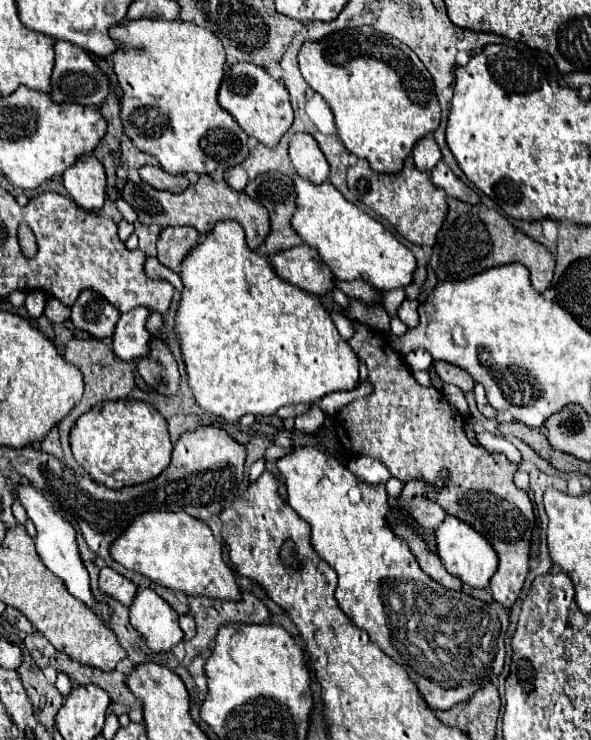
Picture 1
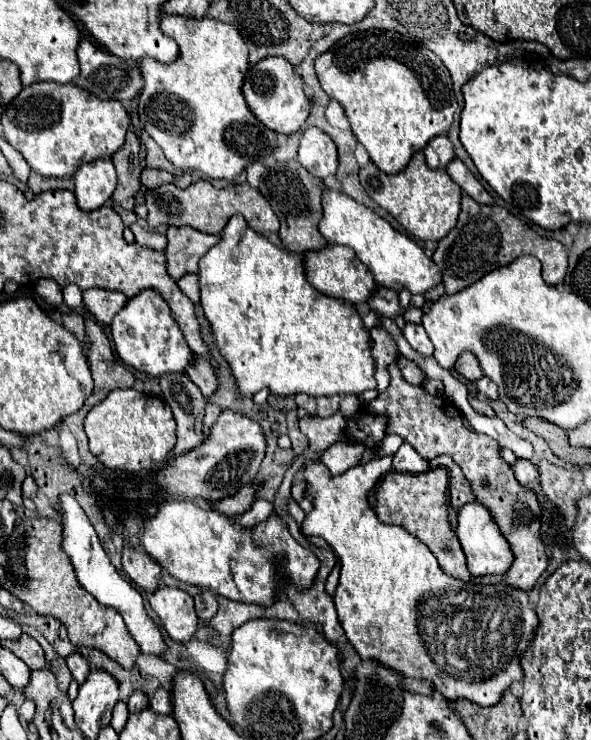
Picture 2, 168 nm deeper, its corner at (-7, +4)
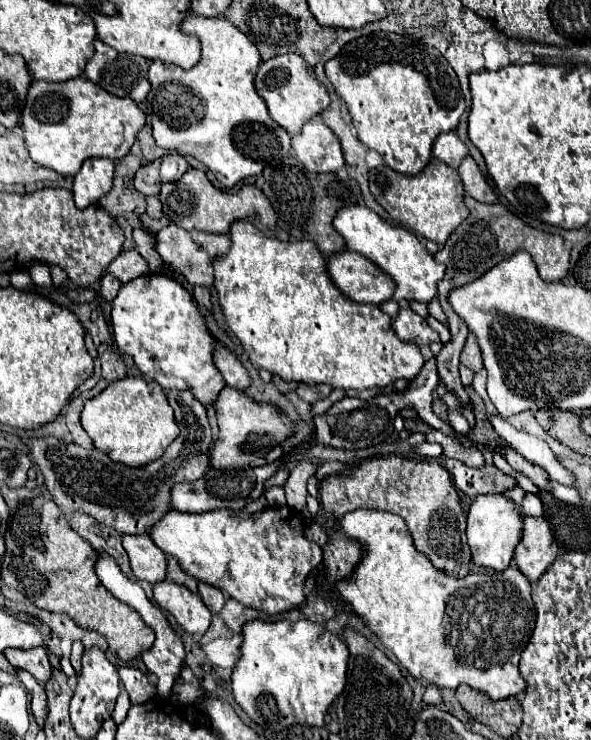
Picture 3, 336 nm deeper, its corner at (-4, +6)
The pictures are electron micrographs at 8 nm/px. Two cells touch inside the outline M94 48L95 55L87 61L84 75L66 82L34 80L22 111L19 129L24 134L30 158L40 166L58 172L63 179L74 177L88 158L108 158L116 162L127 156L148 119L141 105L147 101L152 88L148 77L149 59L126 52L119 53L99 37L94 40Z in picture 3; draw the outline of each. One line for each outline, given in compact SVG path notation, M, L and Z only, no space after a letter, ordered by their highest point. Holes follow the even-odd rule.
M101 39L94 40L95 55L87 61L84 77L91 82L98 84L106 92L119 97L129 97L135 103L144 104L147 101L148 94L151 91L151 82L148 77L150 61L143 56L128 54L126 52L119 53L111 46L102 42Z
M81 75L66 82L34 80L27 93L19 129L24 134L30 158L40 166L53 169L66 179L74 177L79 172L83 161L88 158L108 158L116 162L127 156L139 131L146 126L147 119L148 116L141 104L135 103L129 97L114 96Z

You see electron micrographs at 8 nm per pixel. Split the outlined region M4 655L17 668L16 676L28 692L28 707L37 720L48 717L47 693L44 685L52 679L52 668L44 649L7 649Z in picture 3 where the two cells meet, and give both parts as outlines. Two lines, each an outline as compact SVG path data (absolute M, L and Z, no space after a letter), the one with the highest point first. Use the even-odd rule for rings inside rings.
M7 649L4 650L4 655L13 667L30 672L40 685L45 685L52 679L54 668L49 663L44 649Z
M17 669L16 676L28 692L28 707L37 720L48 717L47 693L44 685L35 680L35 677L25 670Z

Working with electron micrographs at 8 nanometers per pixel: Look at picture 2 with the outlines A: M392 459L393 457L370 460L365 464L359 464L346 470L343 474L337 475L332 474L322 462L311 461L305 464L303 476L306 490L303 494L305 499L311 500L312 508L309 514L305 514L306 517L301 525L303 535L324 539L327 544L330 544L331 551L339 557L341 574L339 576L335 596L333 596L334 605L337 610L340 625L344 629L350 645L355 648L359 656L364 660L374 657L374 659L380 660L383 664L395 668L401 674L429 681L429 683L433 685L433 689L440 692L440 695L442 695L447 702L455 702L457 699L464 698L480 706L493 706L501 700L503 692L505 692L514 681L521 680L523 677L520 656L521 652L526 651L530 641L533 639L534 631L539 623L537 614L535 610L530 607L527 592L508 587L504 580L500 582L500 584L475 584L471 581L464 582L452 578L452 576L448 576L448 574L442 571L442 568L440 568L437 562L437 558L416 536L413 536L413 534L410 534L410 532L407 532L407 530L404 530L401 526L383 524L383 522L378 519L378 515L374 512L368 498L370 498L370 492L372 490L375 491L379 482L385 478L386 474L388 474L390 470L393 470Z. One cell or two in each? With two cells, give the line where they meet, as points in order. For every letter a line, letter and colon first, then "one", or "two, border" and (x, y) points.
A: one

